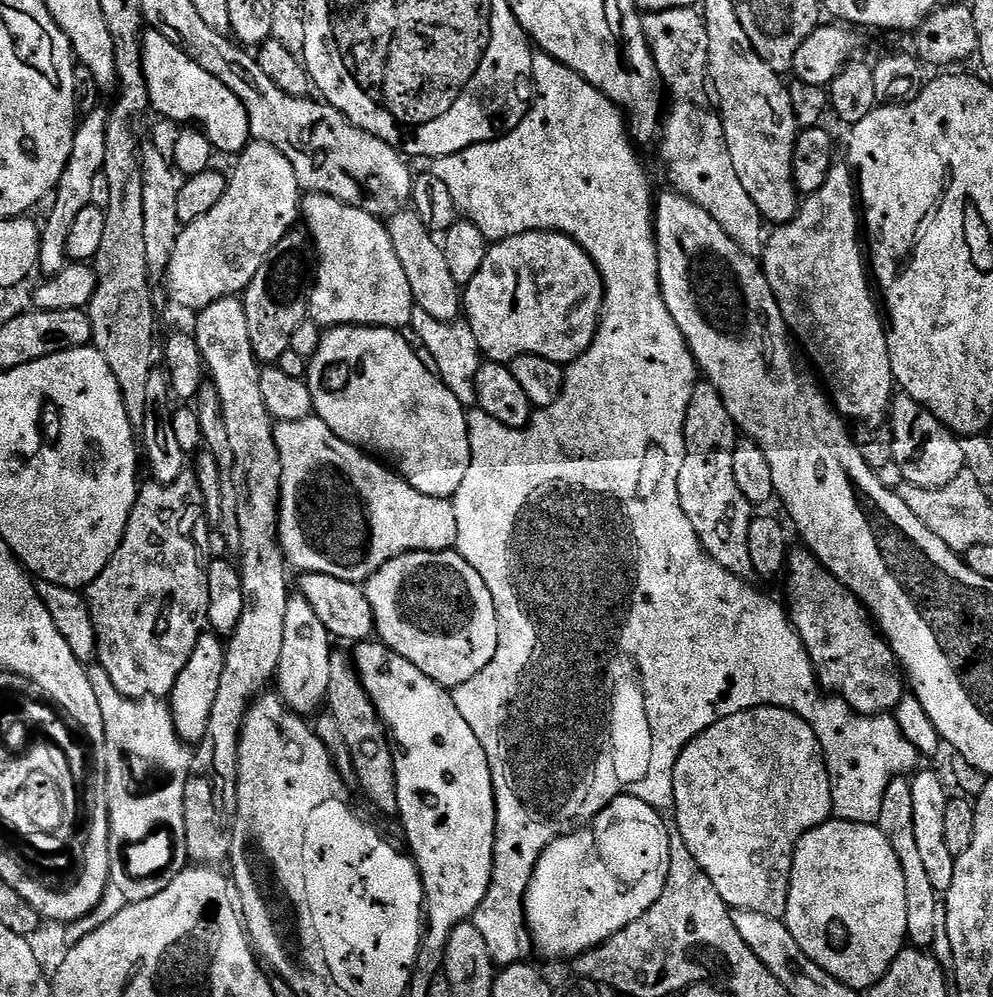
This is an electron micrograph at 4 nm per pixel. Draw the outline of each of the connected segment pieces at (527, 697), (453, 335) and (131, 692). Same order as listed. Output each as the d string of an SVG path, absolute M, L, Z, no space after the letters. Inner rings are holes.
M539 50L532 53L532 82L534 85L532 106L528 109L528 115L524 117L524 121L513 132L507 132L504 136L491 140L489 144L475 144L458 154L435 157L430 164L431 172L442 182L446 182L446 186L450 189L450 195L454 197L454 206L457 213L463 219L469 220L474 226L478 226L478 230L482 230L482 234L488 241L495 242L506 238L514 238L518 234L526 234L527 232L561 232L562 235L570 237L574 242L578 242L578 246L582 246L582 250L586 250L586 254L590 254L594 266L598 266L598 274L604 283L604 311L600 313L600 325L596 331L594 342L574 363L564 368L564 384L561 386L553 404L533 411L532 418L525 428L502 426L502 422L490 418L490 414L486 414L478 406L473 407L468 412L468 437L470 438L470 454L472 455L470 458L470 470L466 470L466 478L462 478L462 486L458 486L456 495L451 497L451 502L454 506L454 518L458 518L458 538L456 539L455 551L459 552L462 558L466 558L466 562L470 562L470 566L474 566L474 570L478 570L478 574L482 574L482 582L486 582L486 590L490 590L490 594L494 598L496 613L498 614L498 650L494 654L494 658L486 666L486 670L482 670L474 678L470 678L470 682L462 682L462 686L458 686L452 692L452 701L458 706L458 712L462 714L462 718L466 718L466 722L470 725L470 730L474 730L474 734L478 734L478 742L482 742L482 750L486 750L488 765L492 767L492 785L496 791L496 853L492 863L492 884L488 888L488 893L482 902L482 906L475 914L474 923L476 929L482 934L482 938L486 938L486 946L490 949L490 958L493 964L497 966L507 966L527 961L529 959L527 956L534 952L532 933L528 931L528 925L524 918L524 895L528 893L536 863L540 861L540 856L544 851L558 837L569 836L572 832L579 832L581 828L591 824L592 819L599 812L620 796L633 796L657 810L671 809L676 803L674 798L674 766L678 762L682 750L690 741L698 738L698 734L702 734L702 730L714 726L714 722L718 722L722 718L730 718L730 714L745 712L748 708L773 707L790 710L805 720L814 730L814 734L820 739L820 749L824 752L824 761L828 764L828 775L832 778L832 798L835 807L837 809L845 808L845 812L842 812L843 819L853 820L855 824L871 824L879 821L890 782L894 777L911 775L919 767L917 765L918 751L926 756L934 756L939 752L940 748L942 749L942 741L937 728L931 722L929 715L926 714L925 707L918 702L915 695L905 695L898 708L895 709L894 716L890 714L864 716L852 709L839 696L822 694L822 689L816 679L816 665L813 664L802 638L797 634L785 605L783 608L778 601L771 600L768 596L763 596L758 589L751 588L748 585L749 581L745 577L735 576L733 572L726 570L718 562L714 562L711 554L702 546L690 518L682 510L680 495L678 494L678 474L682 474L682 462L686 454L686 438L684 437L686 410L690 406L692 391L696 389L698 383L698 369L696 360L692 356L692 351L688 349L686 338L682 334L682 330L678 328L678 322L674 322L670 310L666 310L666 302L660 293L660 263L658 262L658 250L656 249L656 225L654 223L654 191L652 192L651 186L648 185L648 176L644 173L644 168L640 165L640 160L636 157L635 150L632 149L634 144L630 139L630 128L626 123L625 113L621 109L617 108L612 101L607 100L597 88L592 87L590 82L586 82L586 78L574 74L574 70L562 66L554 58L550 58L546 53Z
M413 307L410 332L417 341L420 339L424 343L423 351L425 353L428 351L432 355L431 363L434 365L434 371L450 390L450 394L454 394L454 398L458 398L458 402L462 405L475 405L476 379L482 363L482 353L474 338L474 330L470 330L467 319L439 320L431 314L426 314L426 310Z
M186 470L180 475L178 482L174 482L173 484L147 483L148 484L141 483L139 485L136 501L134 502L132 513L128 519L128 525L124 531L124 537L118 546L118 550L114 554L114 558L110 558L106 570L102 570L102 574L98 574L96 581L89 584L86 589L88 609L90 610L92 621L96 627L99 667L106 670L110 682L114 682L116 689L118 689L123 696L129 696L131 700L151 700L153 698L171 697L175 683L178 682L179 675L182 674L183 668L190 662L191 655L194 654L195 647L198 646L200 636L206 632L208 608L212 604L210 602L210 586L208 585L208 565L210 563L208 536L210 533L210 525L208 523L208 516L204 512L202 486L198 484L195 471Z

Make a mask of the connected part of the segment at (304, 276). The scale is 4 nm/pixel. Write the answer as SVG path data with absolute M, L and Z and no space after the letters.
M304 230L290 231L284 235L282 242L278 242L278 246L274 246L274 250L270 250L268 260L262 266L262 270L258 270L258 274L254 274L250 286L243 292L246 322L250 326L250 346L254 346L254 354L261 365L275 365L277 360L282 358L282 354L291 349L294 330L298 330L298 326L303 320L309 319L310 277L317 264L316 246L312 243L312 237Z

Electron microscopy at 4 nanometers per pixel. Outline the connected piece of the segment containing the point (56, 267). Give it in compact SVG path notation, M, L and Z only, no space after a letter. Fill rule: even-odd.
M99 106L93 113L83 117L76 125L76 133L74 134L74 146L70 150L70 158L66 162L66 170L62 170L62 178L56 183L52 200L52 213L48 216L48 221L43 221L42 231L40 234L40 263L39 271L45 277L56 276L63 268L67 268L70 261L68 259L68 251L66 250L66 242L70 238L70 228L74 226L74 218L78 218L78 214L82 214L82 210L86 210L86 206L93 203L92 191L96 188L96 179L101 179L104 163L106 162L106 126L108 125L109 109Z

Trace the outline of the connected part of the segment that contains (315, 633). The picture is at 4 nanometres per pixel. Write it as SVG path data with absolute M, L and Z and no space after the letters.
M299 594L289 595L286 602L286 631L282 634L282 658L274 684L280 687L280 699L298 716L308 718L311 712L319 713L319 708L325 707L330 686L330 658L334 651L334 644L331 643L333 641L326 626L322 626L310 602Z

